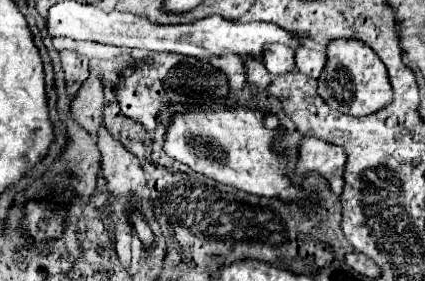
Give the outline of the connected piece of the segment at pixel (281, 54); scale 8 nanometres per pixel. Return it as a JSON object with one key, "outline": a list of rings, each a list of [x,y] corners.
{"outline":[[[267,46],[263,64],[271,74],[289,74],[295,70],[295,52],[287,46]]]}

